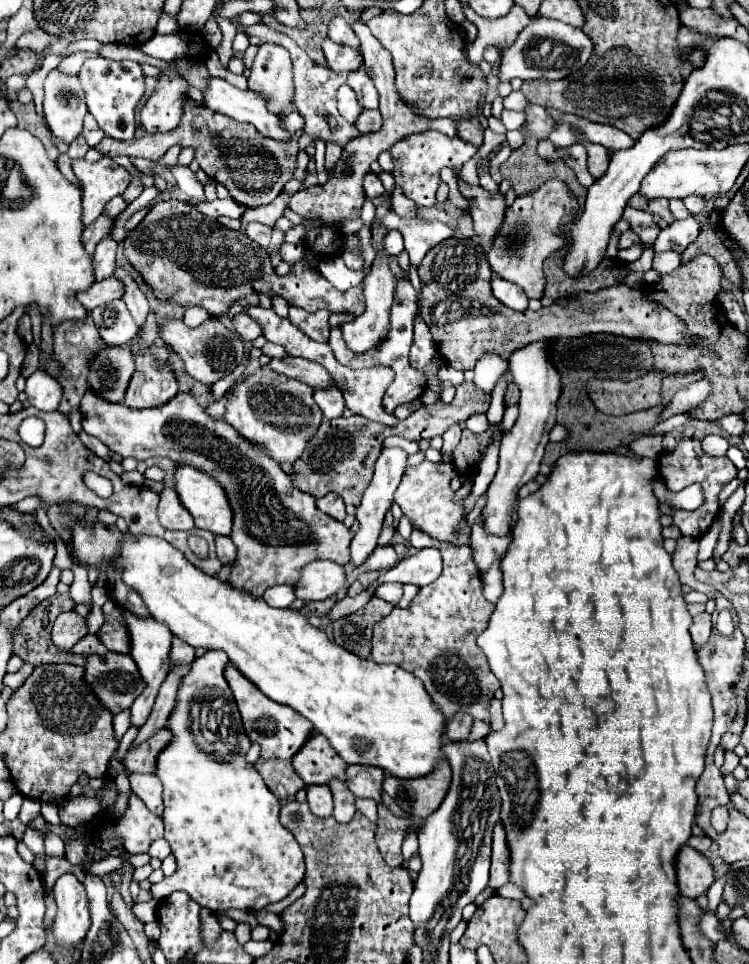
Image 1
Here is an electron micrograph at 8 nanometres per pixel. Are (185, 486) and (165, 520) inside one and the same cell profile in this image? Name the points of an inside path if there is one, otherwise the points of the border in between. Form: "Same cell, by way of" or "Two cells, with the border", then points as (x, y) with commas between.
Two cells, with the border (174, 488), (180, 502), (192, 515), (195, 527)

